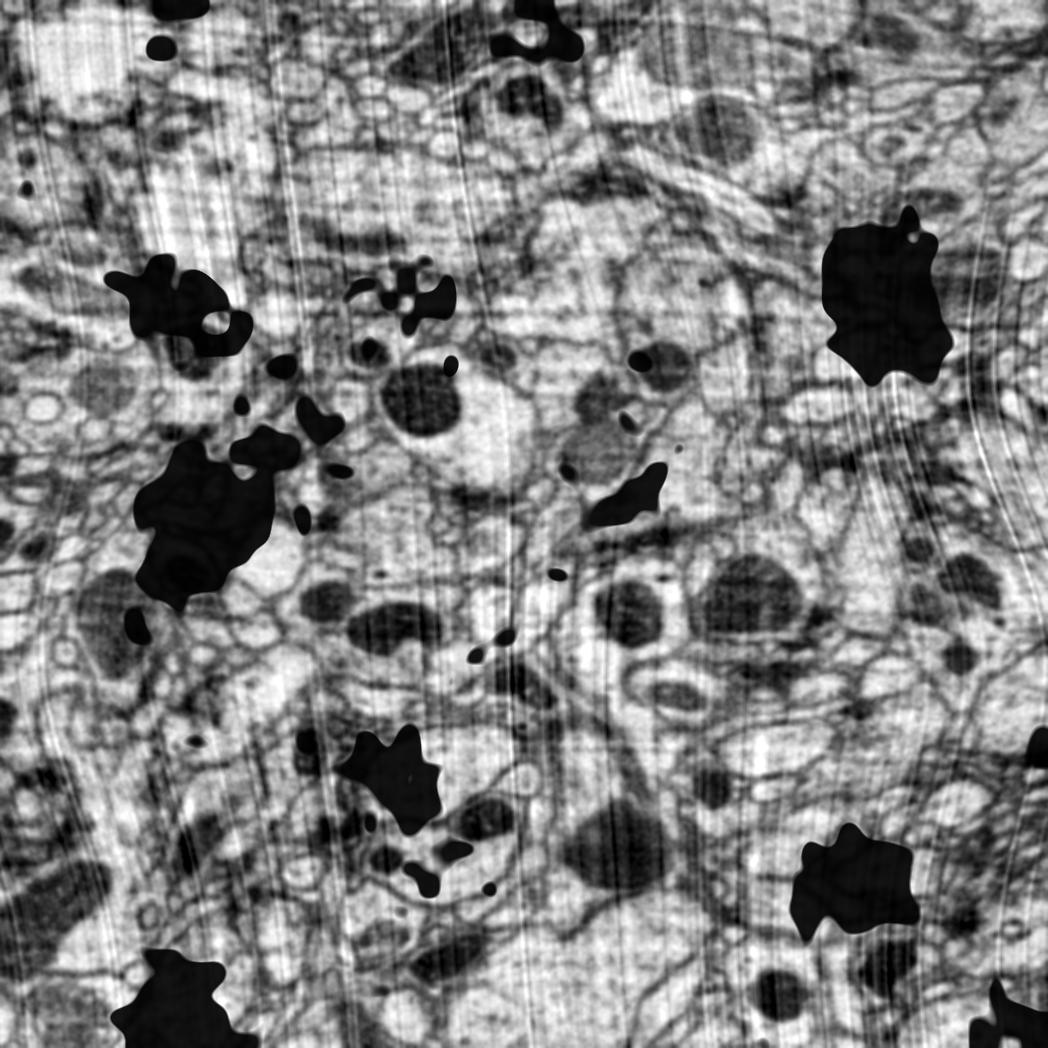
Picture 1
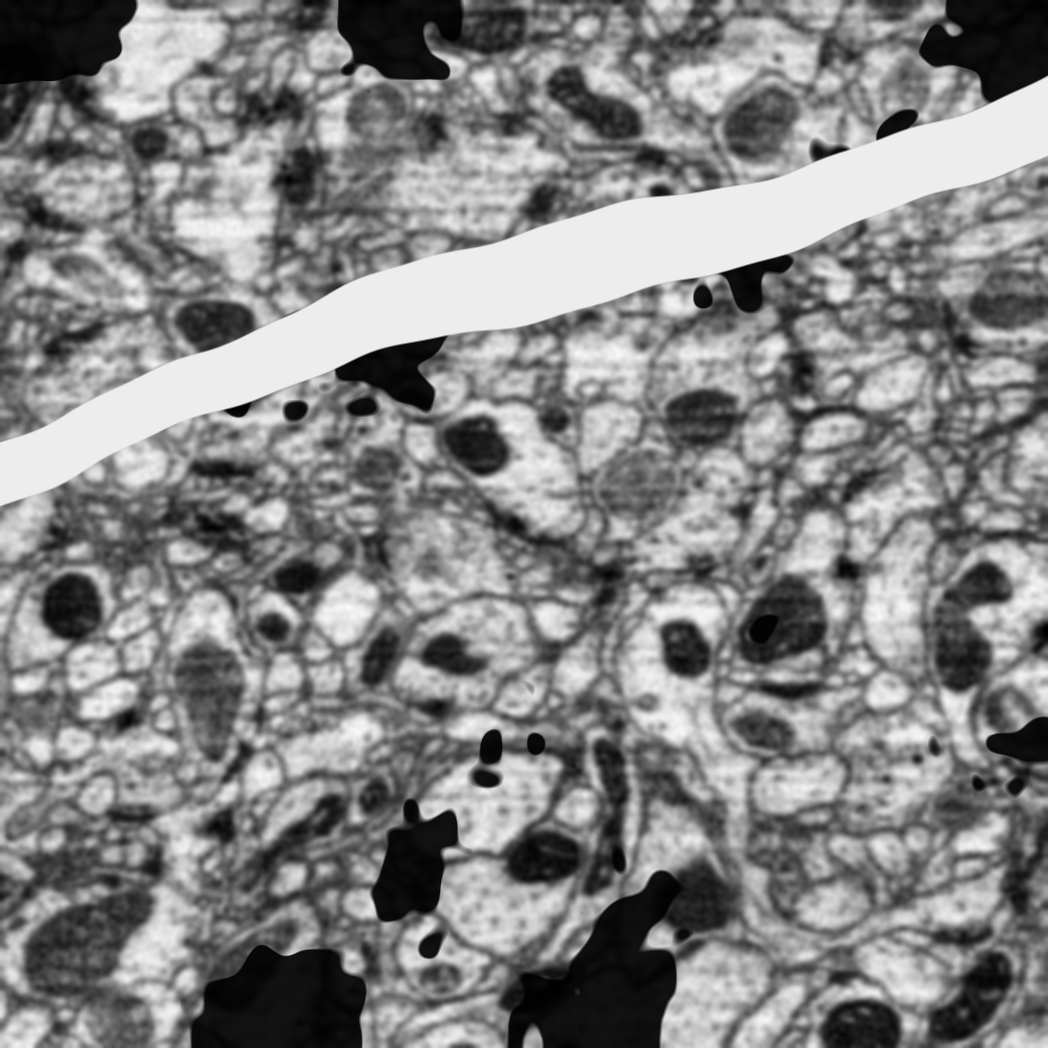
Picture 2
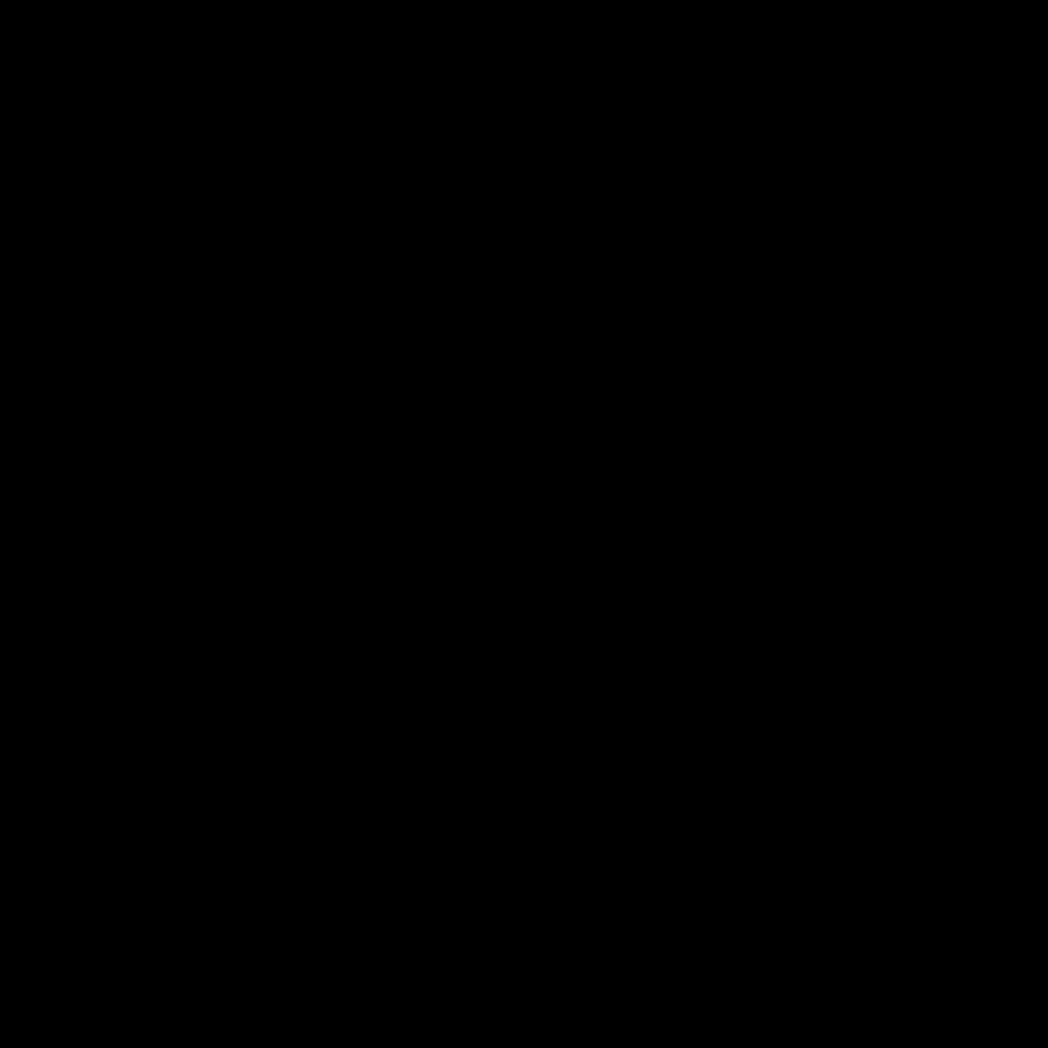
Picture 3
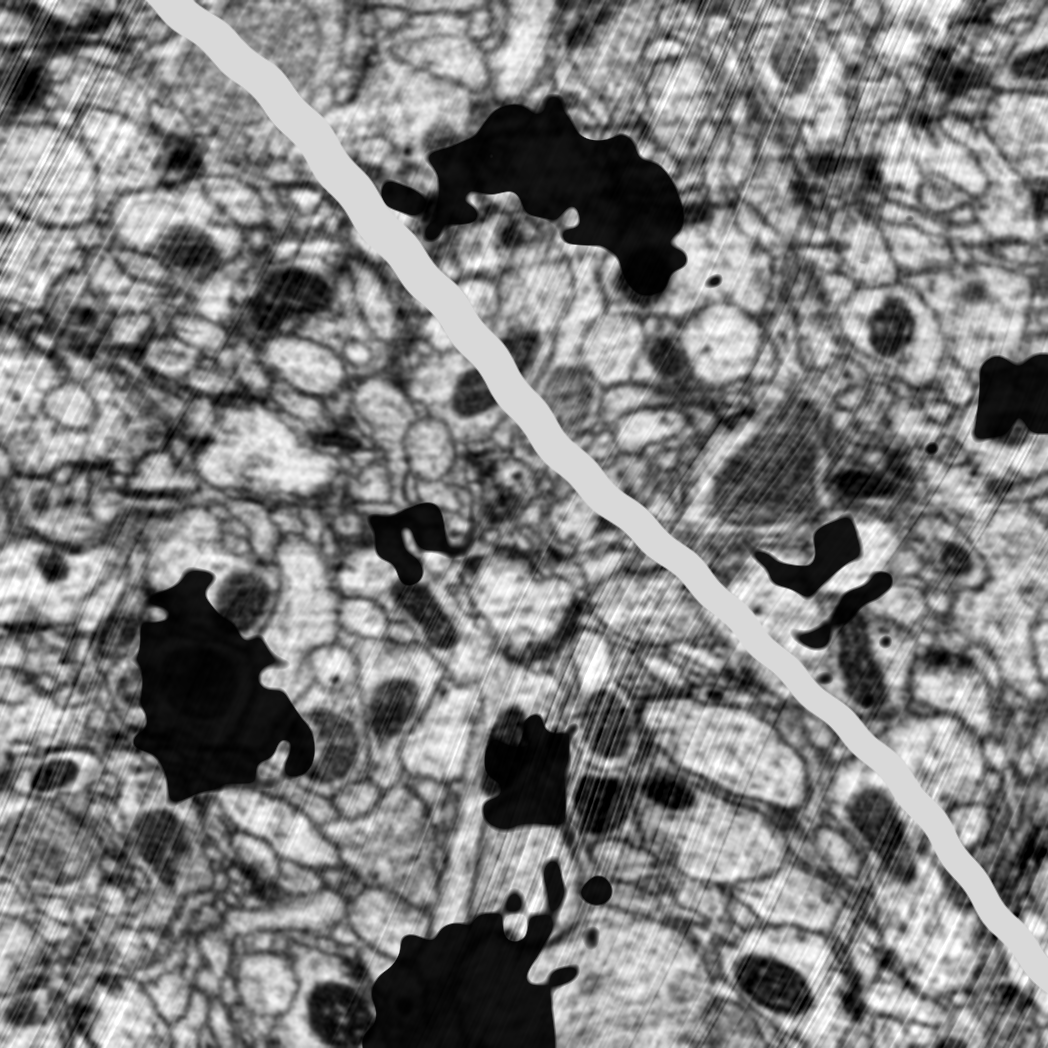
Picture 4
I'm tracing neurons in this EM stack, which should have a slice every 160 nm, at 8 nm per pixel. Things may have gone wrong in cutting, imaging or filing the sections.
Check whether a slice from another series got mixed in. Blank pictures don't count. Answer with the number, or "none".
none

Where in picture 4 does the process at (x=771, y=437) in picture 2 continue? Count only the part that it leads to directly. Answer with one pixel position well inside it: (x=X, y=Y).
(x=432, y=455)

